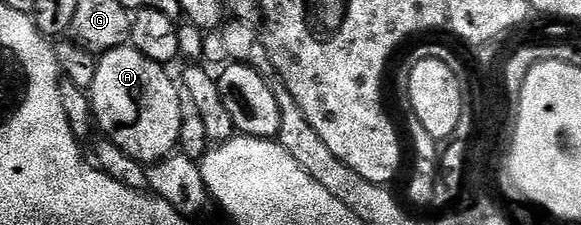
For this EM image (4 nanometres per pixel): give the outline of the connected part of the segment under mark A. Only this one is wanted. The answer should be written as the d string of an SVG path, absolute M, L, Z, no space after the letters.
M122 47L100 54L91 86L96 128L101 128L115 147L146 167L162 161L178 148L183 97L178 82L165 73L168 73L166 66L147 59L138 49Z

